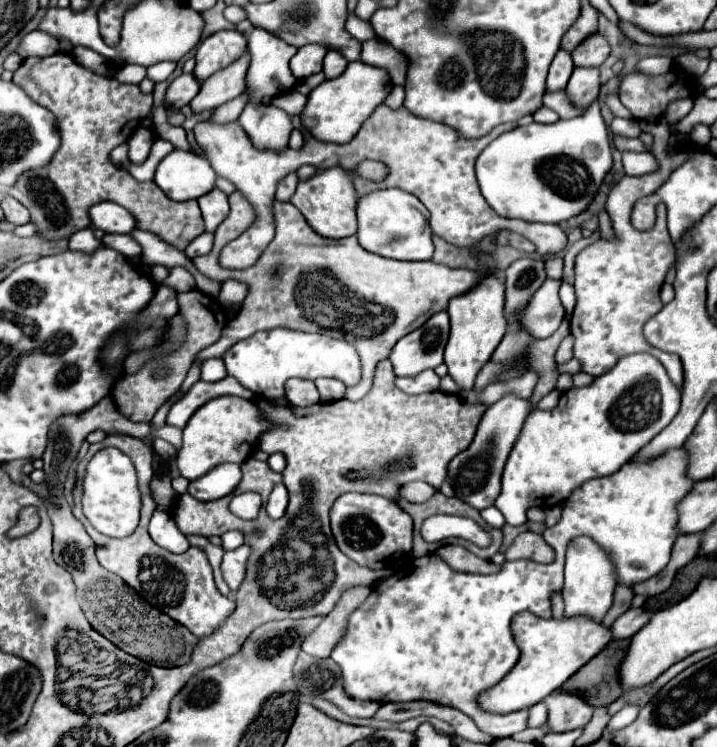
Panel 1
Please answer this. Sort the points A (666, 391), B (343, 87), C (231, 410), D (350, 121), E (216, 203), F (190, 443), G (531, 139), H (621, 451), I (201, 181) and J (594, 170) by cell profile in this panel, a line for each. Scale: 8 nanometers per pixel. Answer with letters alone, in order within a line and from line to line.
A H
B D
C F
E
G J
I

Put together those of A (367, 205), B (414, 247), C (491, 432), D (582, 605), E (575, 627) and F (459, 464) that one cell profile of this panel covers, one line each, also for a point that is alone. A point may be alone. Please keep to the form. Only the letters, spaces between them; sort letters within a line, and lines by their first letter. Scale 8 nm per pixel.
A B
C F
D
E

